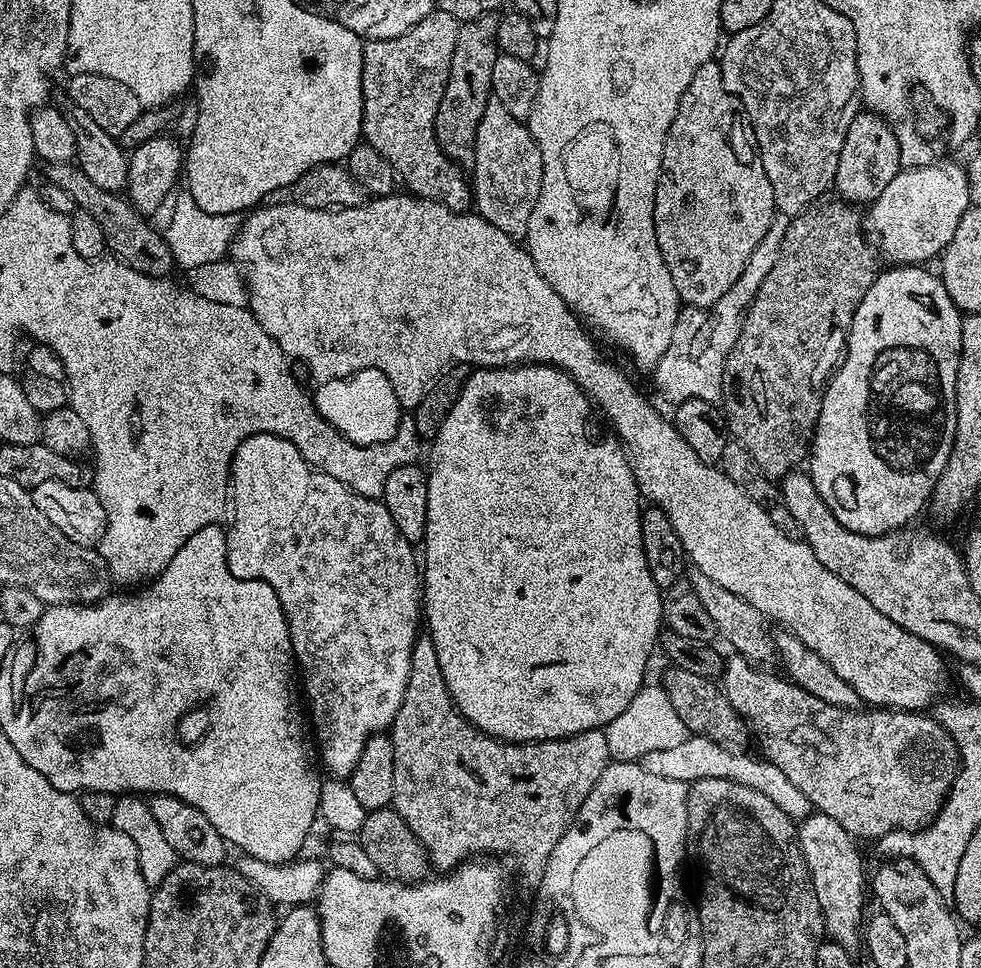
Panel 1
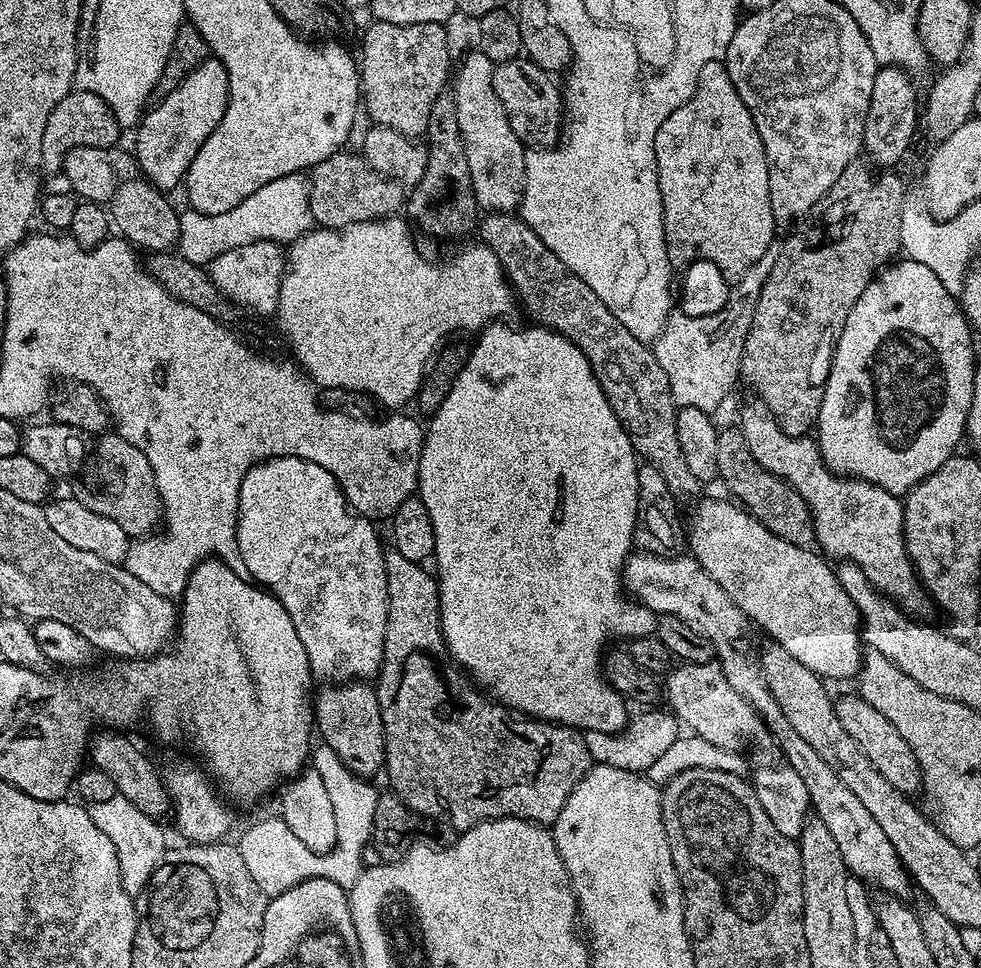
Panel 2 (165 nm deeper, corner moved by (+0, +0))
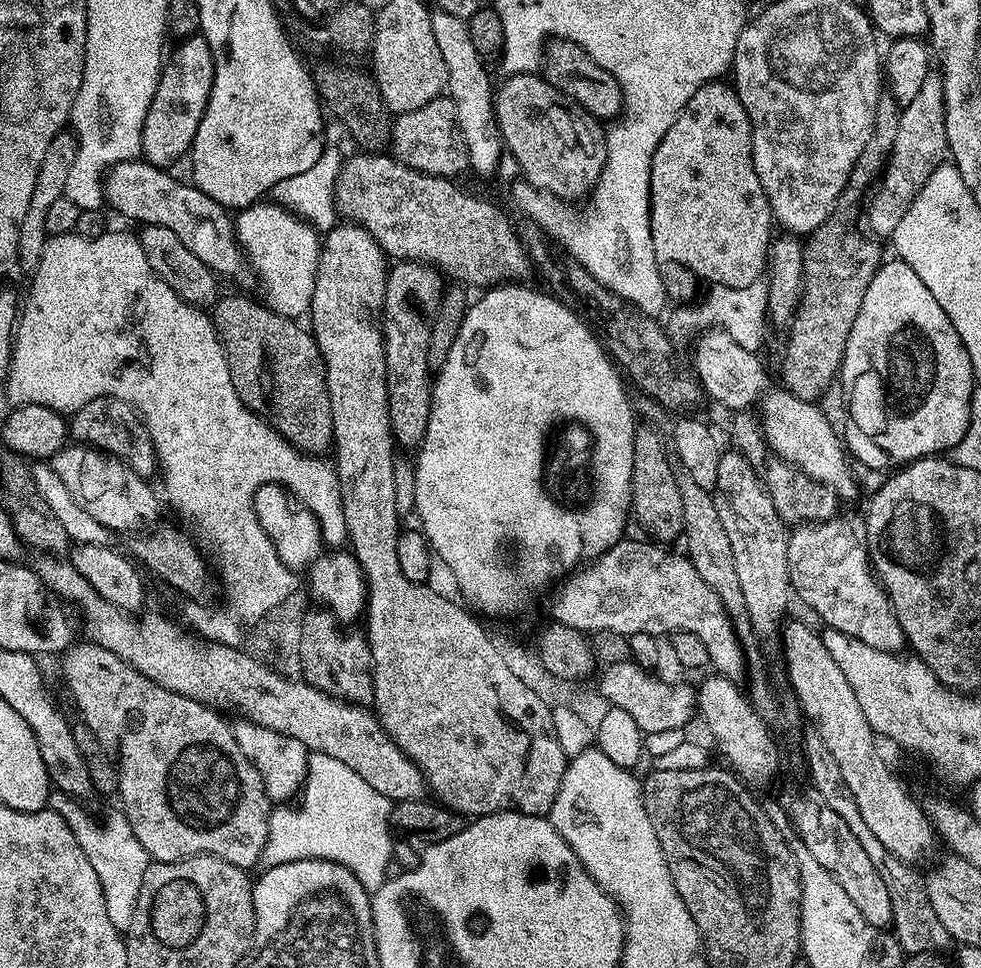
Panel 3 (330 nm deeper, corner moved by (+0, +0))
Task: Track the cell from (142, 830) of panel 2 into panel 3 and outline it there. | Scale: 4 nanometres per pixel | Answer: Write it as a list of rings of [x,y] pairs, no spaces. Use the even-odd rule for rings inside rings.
[[[59,790],[49,793],[47,807],[58,813],[70,826],[74,838],[78,838],[78,846],[90,858],[90,866],[94,866],[94,874],[98,874],[98,882],[102,882],[102,894],[106,898],[106,914],[110,914],[110,922],[121,934],[127,933],[130,922],[134,922],[134,910],[138,906],[138,894],[142,890],[142,878],[146,874],[150,863],[148,852],[134,838],[134,830],[130,822],[124,817],[123,811],[116,810],[104,820],[104,829],[97,834],[84,813],[79,799],[68,796]]]

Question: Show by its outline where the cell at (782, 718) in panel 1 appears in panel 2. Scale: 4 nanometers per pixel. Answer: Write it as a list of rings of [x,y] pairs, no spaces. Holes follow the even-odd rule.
[[[684,662],[679,666],[681,668],[673,667],[666,676],[667,707],[691,735],[706,738],[706,742],[714,742],[714,746],[731,752],[743,749],[744,740],[769,739],[770,733],[765,728],[764,721],[750,706],[750,702],[746,702],[746,698],[742,698],[742,694],[738,694],[738,690],[730,686],[719,663]]]

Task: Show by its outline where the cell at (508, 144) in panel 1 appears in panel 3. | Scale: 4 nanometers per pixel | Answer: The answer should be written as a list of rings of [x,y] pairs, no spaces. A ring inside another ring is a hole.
[[[436,8],[432,12],[432,25],[442,62],[446,62],[446,92],[452,97],[456,107],[456,121],[468,151],[468,167],[480,176],[492,176],[500,164],[500,155],[505,155],[506,149],[504,141],[500,139],[500,127],[496,124],[494,84],[492,86],[492,80],[484,69],[485,57],[480,56],[478,50],[474,50],[474,41],[470,38],[466,20]]]

